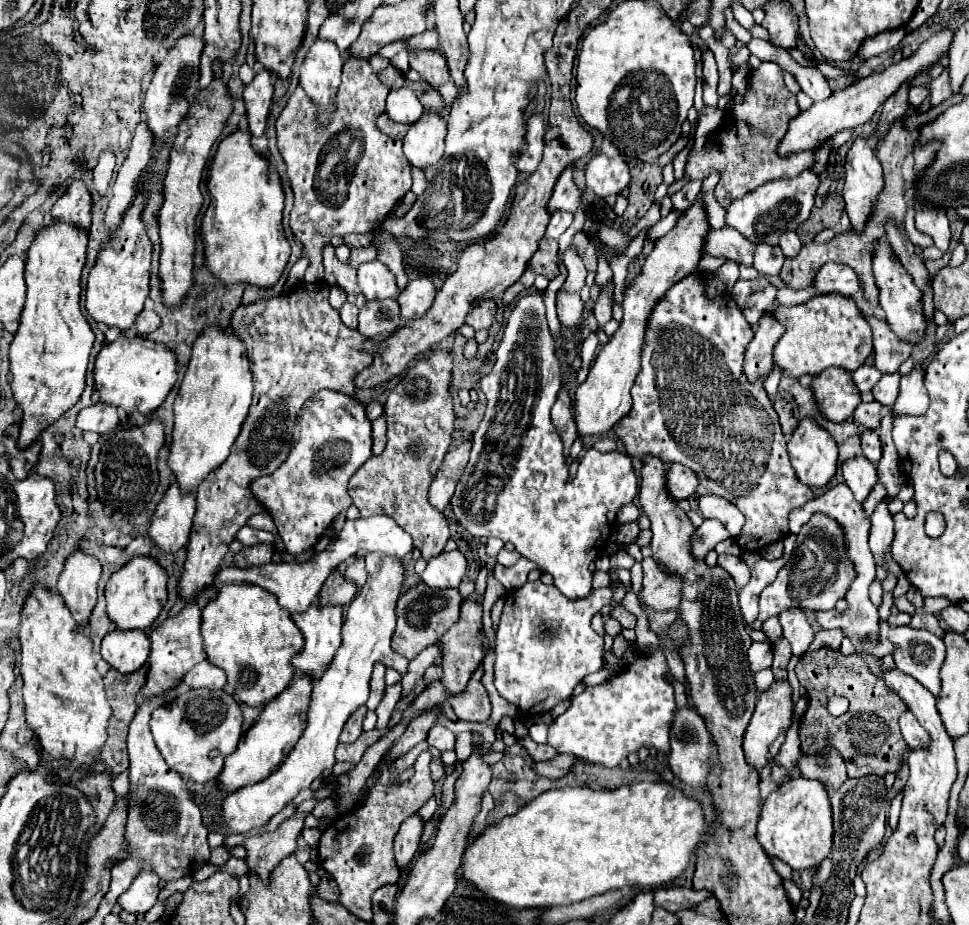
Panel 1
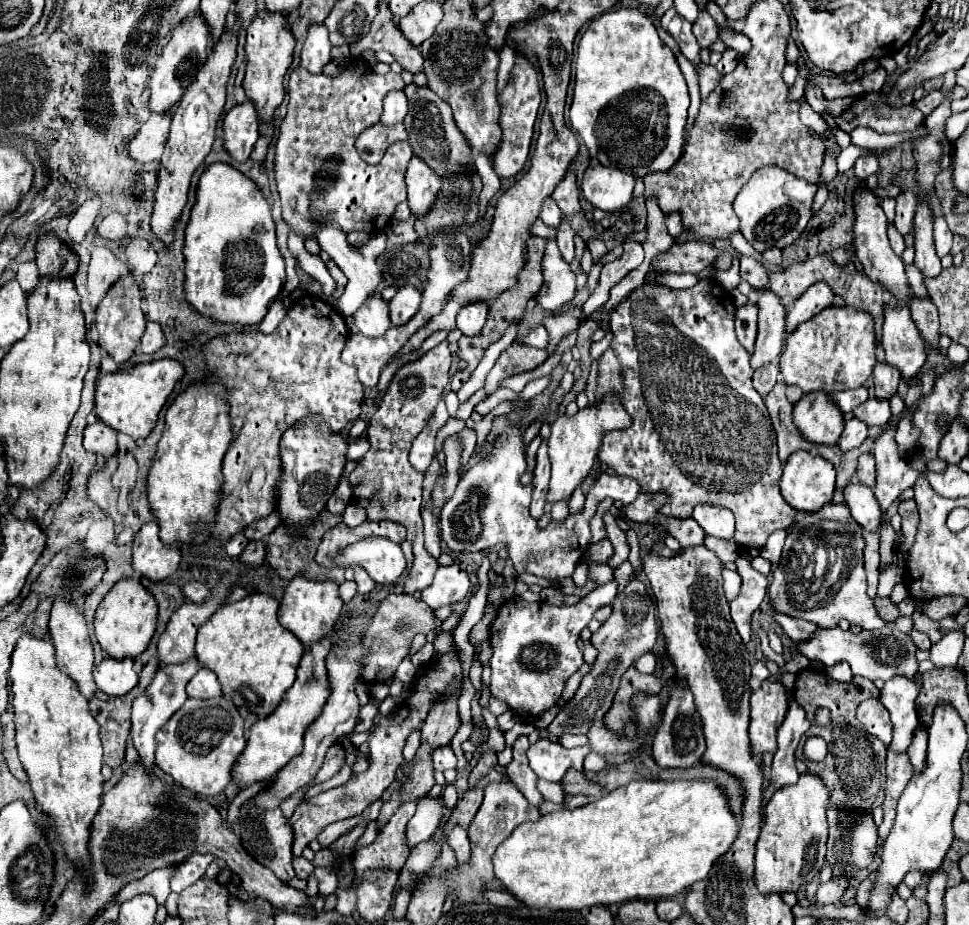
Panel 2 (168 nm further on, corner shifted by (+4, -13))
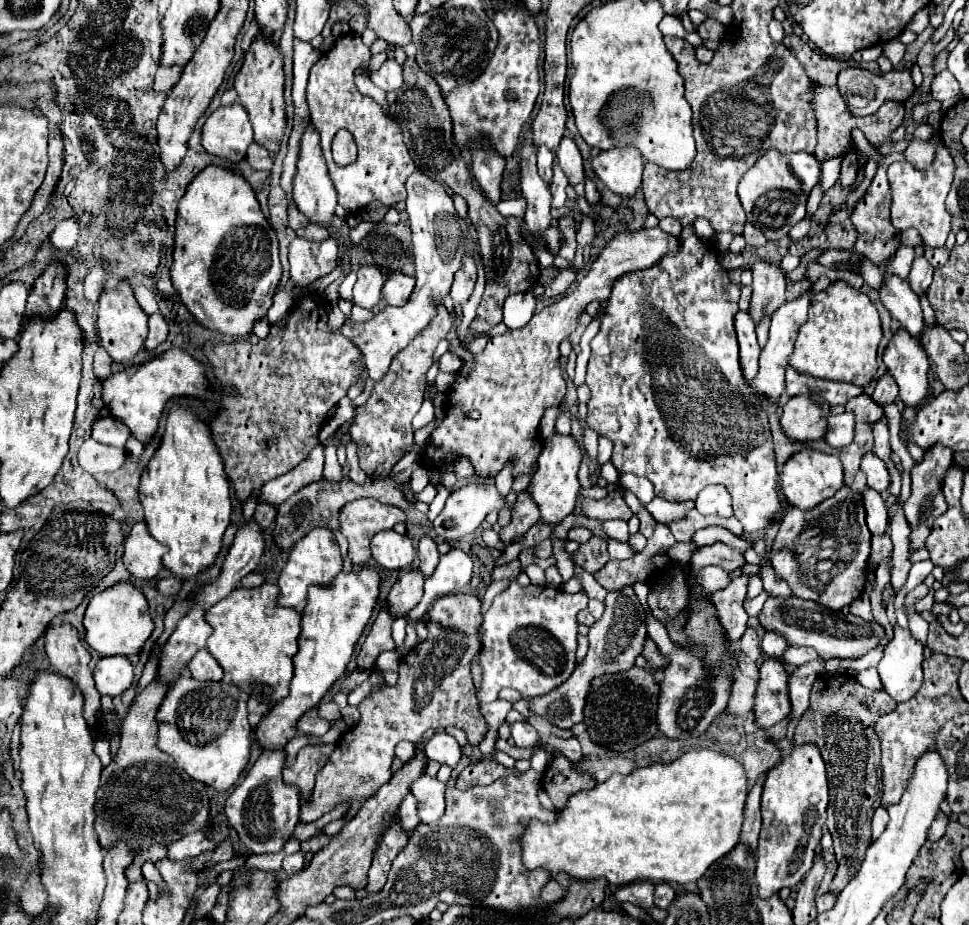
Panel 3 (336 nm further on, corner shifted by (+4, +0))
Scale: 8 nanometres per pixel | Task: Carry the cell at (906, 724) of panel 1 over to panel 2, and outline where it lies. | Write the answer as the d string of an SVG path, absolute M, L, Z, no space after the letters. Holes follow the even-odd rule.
M896 675L884 683L880 689L880 701L888 709L890 719L894 723L894 739L892 751L906 751L912 743L914 729L918 727L918 713L916 713L916 697L920 693L922 677L916 679Z

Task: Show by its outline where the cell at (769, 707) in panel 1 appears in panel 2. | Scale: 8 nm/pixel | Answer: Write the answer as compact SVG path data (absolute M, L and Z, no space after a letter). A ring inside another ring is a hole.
M764 681L750 697L750 743L756 755L776 753L776 731L788 709L786 687L778 681Z

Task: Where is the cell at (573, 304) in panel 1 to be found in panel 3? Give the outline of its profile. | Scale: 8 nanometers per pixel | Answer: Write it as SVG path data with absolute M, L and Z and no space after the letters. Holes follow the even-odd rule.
M530 130L522 136L520 156L522 156L520 190L522 190L522 196L528 202L524 222L528 224L530 232L534 234L532 248L534 248L534 252L550 252L548 244L540 238L540 232L550 228L550 222L552 222L550 200L552 200L552 196L550 196L548 186L538 176L538 170L536 170L536 148L532 146L532 132Z

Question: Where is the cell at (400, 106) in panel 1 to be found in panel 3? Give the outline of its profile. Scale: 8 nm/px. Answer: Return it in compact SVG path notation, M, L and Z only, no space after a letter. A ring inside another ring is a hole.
M388 58L382 68L378 72L372 74L372 82L382 88L384 92L398 92L404 84L404 76L402 76L402 66L396 64L394 58Z

